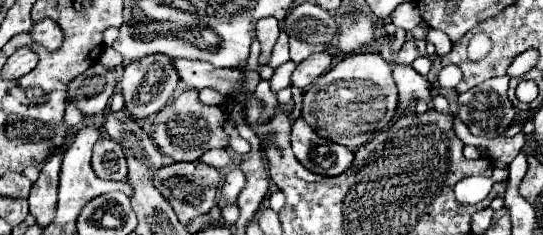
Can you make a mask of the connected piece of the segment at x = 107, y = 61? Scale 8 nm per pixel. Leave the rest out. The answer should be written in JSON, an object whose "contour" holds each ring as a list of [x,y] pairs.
{"contour":[[[104,47],[104,51],[102,51],[102,55],[100,55],[98,61],[100,61],[104,67],[118,67],[118,65],[122,65],[120,55],[118,55],[112,47]]]}

